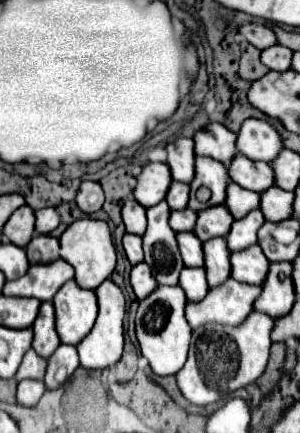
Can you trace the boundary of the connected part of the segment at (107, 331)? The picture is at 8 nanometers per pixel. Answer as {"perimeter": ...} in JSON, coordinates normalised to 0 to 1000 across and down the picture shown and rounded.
{"perimeter":[[[350,644],[350,654],[337,654],[317,667],[317,677],[323,677],[323,691],[330,691],[330,727],[323,727],[317,755],[257,797],[270,848],[283,848],[283,852],[350,852],[350,848],[370,848],[370,843],[383,843],[403,829],[403,815],[410,815],[410,737],[423,727],[417,681],[370,644]]]}

